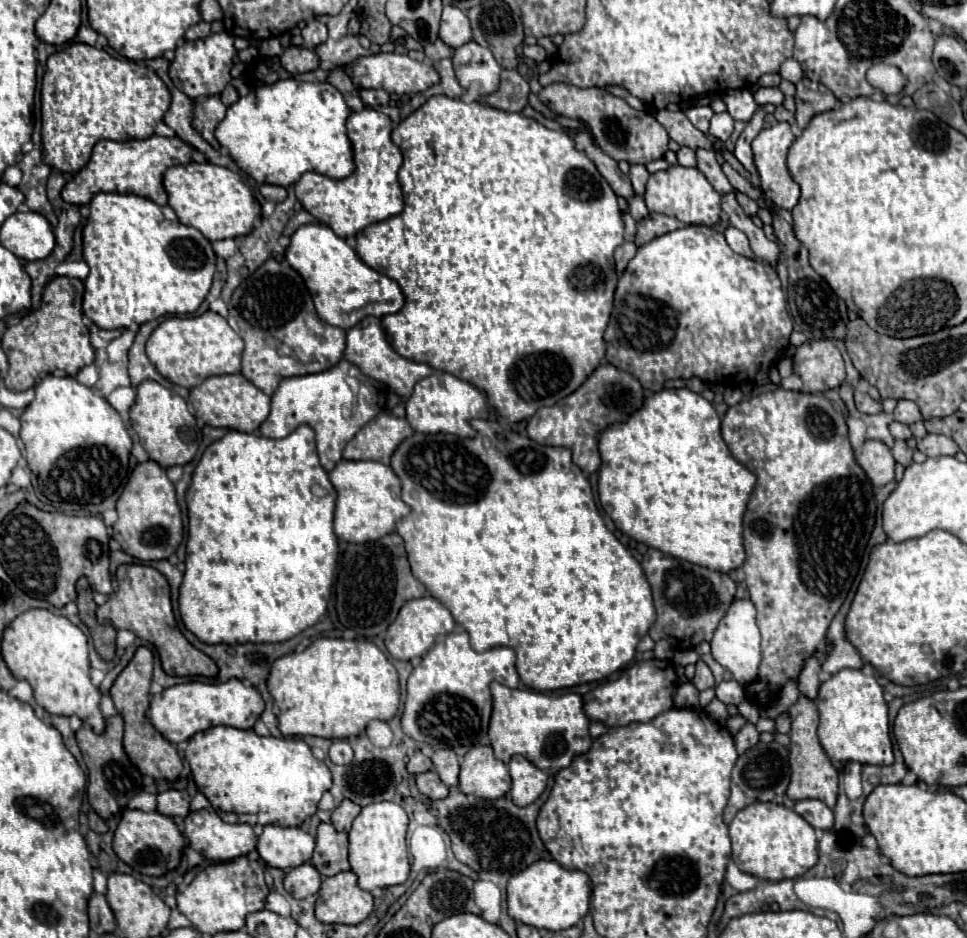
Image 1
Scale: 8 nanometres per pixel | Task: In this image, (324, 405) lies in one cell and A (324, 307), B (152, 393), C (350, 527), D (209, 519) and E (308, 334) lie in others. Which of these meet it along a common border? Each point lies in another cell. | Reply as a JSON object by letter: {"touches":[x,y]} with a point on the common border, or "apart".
{"A":"apart","B":"apart","C":{"touches":[335,465]},"D":{"touches":[291,433]},"E":{"touches":[305,375]}}

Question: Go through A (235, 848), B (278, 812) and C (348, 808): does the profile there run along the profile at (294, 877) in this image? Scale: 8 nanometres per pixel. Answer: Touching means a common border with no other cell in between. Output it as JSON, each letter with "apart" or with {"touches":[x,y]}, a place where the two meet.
{"A":"apart","B":"apart","C":"apart"}

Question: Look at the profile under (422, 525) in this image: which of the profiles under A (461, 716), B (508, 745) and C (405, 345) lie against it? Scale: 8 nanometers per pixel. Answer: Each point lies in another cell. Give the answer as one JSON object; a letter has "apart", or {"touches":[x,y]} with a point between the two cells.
{"A":{"touches":[492,647]},"B":{"touches":[541,691]},"C":{"touches":[501,423]}}

